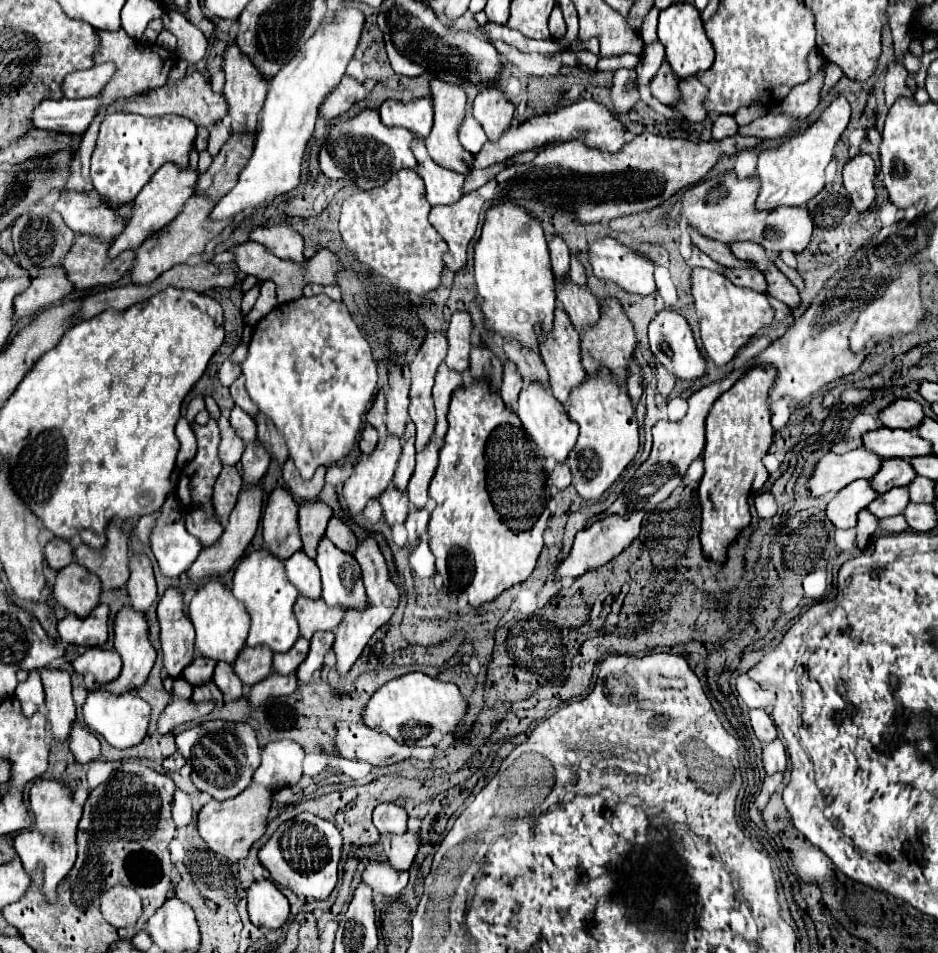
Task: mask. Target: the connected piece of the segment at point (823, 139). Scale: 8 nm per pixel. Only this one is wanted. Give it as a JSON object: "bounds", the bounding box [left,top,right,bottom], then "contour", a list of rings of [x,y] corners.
{"bounds":[756,95,850,211],"contour":[[[838,95],[808,129],[800,131],[800,135],[792,135],[782,145],[760,151],[758,179],[762,189],[760,189],[756,207],[764,211],[770,211],[782,205],[800,207],[800,205],[806,205],[812,197],[816,197],[824,189],[826,167],[832,159],[838,137],[848,127],[848,121],[850,121],[850,105],[846,97]]]}

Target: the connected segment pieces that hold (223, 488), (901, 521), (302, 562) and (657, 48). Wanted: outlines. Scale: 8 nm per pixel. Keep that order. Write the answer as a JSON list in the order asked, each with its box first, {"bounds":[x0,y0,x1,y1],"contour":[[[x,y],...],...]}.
[{"bounds":[212,465,242,523],"contour":[[[226,465],[222,469],[222,473],[218,475],[218,479],[216,479],[214,493],[212,493],[214,511],[216,511],[216,515],[218,515],[218,519],[222,523],[228,521],[228,515],[236,505],[240,489],[242,489],[242,475],[238,473],[236,467],[228,467]]]},{"bounds":[878,515,908,533],"contour":[[[898,515],[898,517],[880,519],[880,521],[878,521],[878,527],[880,527],[882,531],[886,531],[886,533],[902,533],[902,531],[908,529],[908,523],[906,523],[906,519],[904,519],[902,515]]]},{"bounds":[286,551,320,599],"contour":[[[296,551],[290,559],[286,559],[286,573],[292,585],[300,591],[300,595],[316,599],[320,595],[320,573],[314,563],[304,551]]]},{"bounds":[638,41,664,85],"contour":[[[660,41],[650,43],[644,47],[642,55],[640,55],[640,63],[638,63],[638,83],[640,85],[648,85],[650,79],[654,77],[654,73],[660,69],[662,65],[662,57],[664,57],[664,49],[660,45]]]}]

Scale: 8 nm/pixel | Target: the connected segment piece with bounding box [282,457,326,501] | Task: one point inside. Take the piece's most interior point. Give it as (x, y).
(306, 490)

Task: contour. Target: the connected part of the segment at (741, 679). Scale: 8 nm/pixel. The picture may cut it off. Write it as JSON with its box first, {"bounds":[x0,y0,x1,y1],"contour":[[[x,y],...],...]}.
{"bounds":[736,673,776,709],"contour":[[[740,673],[738,679],[736,679],[736,691],[738,695],[746,701],[746,705],[750,709],[754,707],[760,707],[760,709],[766,709],[768,705],[774,705],[774,699],[776,695],[768,689],[762,689],[756,681],[752,681],[746,673]]]}

